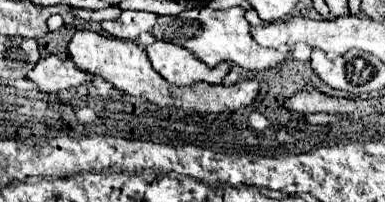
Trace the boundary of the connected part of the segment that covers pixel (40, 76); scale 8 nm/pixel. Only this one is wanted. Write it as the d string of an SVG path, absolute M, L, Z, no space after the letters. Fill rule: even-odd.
M49 55L37 61L37 65L27 73L27 79L35 83L37 91L55 93L55 91L63 91L63 89L71 89L87 83L87 75L89 73L85 71L63 65L59 57Z

